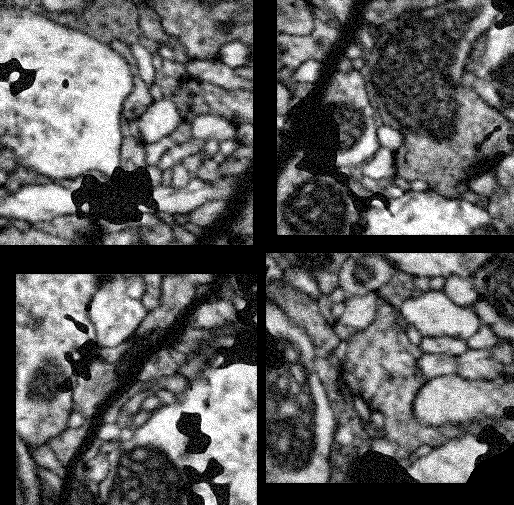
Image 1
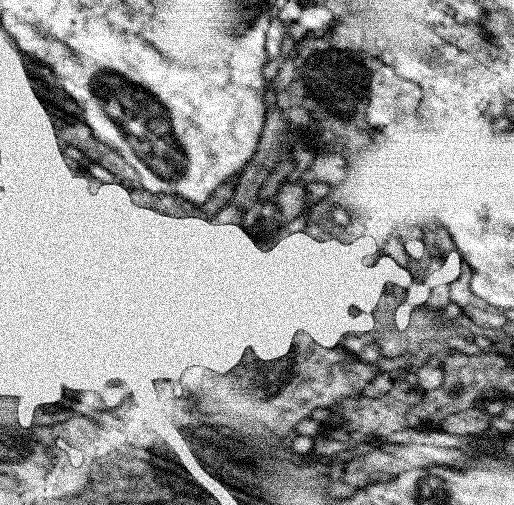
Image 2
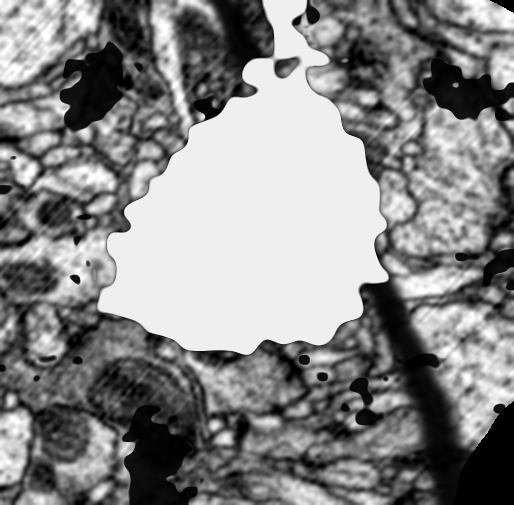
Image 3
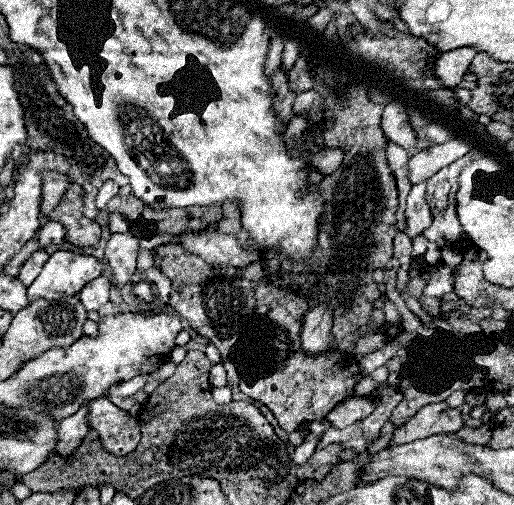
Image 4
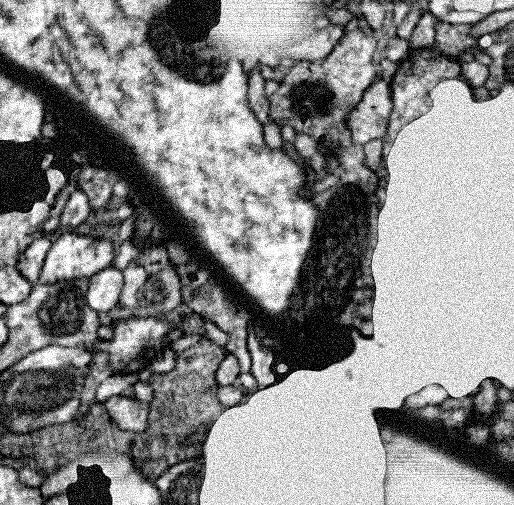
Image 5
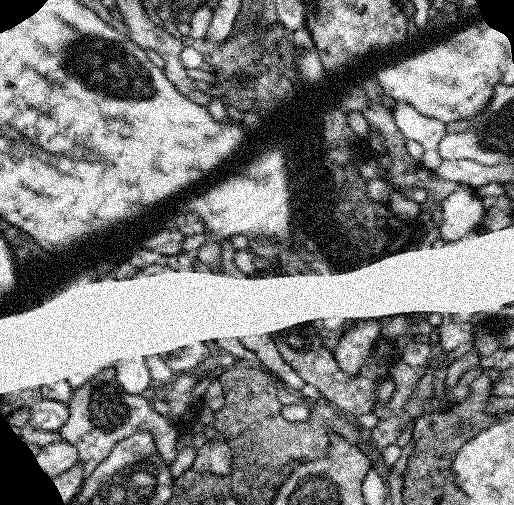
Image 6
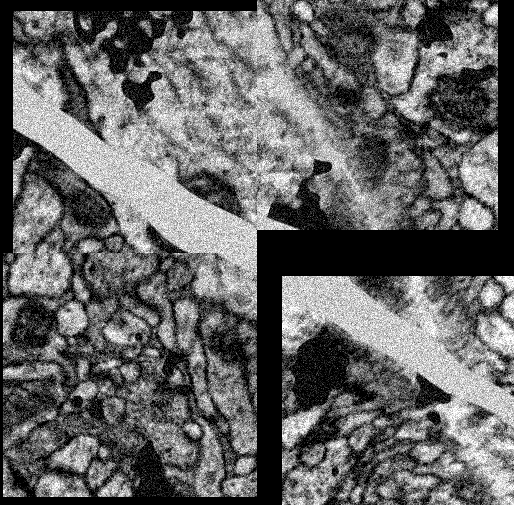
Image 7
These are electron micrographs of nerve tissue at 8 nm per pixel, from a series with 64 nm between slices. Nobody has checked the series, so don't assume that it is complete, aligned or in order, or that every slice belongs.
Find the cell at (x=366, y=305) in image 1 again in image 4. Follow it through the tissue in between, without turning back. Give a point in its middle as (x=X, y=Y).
(x=121, y=250)

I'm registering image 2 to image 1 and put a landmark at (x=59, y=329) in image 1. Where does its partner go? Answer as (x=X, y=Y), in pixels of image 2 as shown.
(x=422, y=56)

